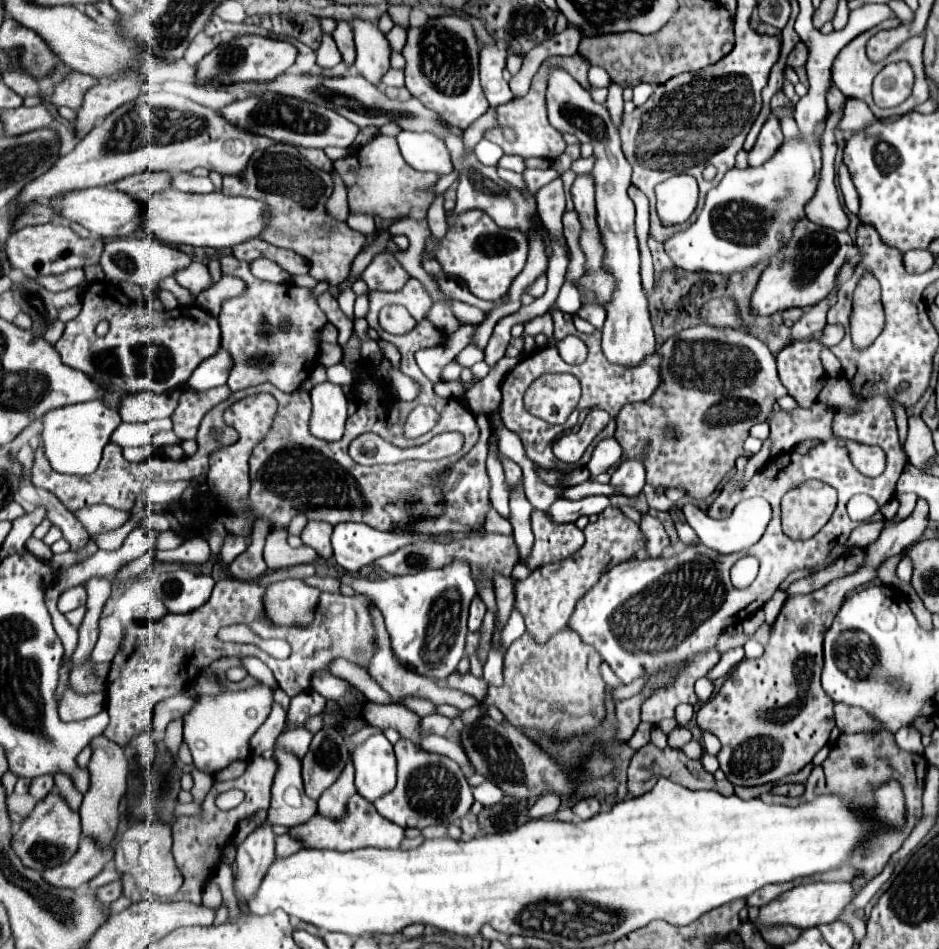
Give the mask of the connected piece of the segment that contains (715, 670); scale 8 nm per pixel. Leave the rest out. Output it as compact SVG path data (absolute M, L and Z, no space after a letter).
M736 647L736 649L730 649L726 653L722 653L722 659L708 671L708 679L710 681L716 681L720 677L726 677L740 661L744 659L744 649L742 647Z

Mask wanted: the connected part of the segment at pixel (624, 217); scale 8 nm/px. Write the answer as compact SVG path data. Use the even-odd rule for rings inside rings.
M552 67L548 71L546 105L548 105L548 119L554 129L562 133L572 133L580 141L590 141L594 145L596 165L592 169L592 175L596 181L596 213L598 213L596 219L598 219L600 239L604 245L602 265L614 277L616 285L612 299L606 303L608 317L602 327L602 351L612 363L632 367L640 363L656 347L648 313L648 301L640 285L640 251L634 225L634 203L626 193L626 189L630 187L632 167L624 159L624 153L620 149L618 129L610 123L606 107L594 103L590 93L580 83L576 83L576 79L568 71L560 67Z

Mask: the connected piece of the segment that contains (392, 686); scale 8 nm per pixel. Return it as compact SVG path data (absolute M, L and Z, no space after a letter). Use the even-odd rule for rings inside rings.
M378 609L372 611L372 617L374 617L374 627L376 627L376 637L378 637L378 651L374 653L374 659L370 661L370 675L380 683L380 687L384 691L388 691L390 695L394 695L396 699L404 697L404 695L418 695L418 697L426 697L430 699L432 703L450 703L450 705L456 705L458 709L468 709L472 705L476 705L478 701L470 695L464 695L460 691L454 691L454 689L448 689L448 687L440 687L436 681L428 679L428 677L422 677L406 667L400 667L396 661L394 661L394 655L390 651L390 639L386 635L386 627L382 615Z

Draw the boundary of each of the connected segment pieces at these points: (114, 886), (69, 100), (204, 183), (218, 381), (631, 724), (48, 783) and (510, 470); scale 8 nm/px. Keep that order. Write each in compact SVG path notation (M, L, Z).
M112 881L112 883L108 883L108 885L104 885L104 887L100 887L100 889L96 891L96 899L98 899L100 903L104 903L104 905L110 905L110 903L116 901L120 895L122 895L122 887L120 887L118 881Z
M70 71L58 85L52 97L48 97L56 107L66 105L70 109L78 107L78 103L82 103L82 91L86 91L88 87L92 87L94 83L98 83L98 79L94 79L92 75L86 73L78 73L78 71Z
M176 173L174 175L174 189L186 193L212 193L216 187L208 177L194 177L190 173Z
M220 347L216 355L212 355L210 359L202 361L193 371L188 386L196 391L204 391L210 387L218 387L224 385L230 373L230 355Z
M642 693L630 699L624 699L616 705L616 741L618 743L628 741L634 735L640 723L640 705L642 705Z
M40 775L40 777L34 777L34 779L32 779L30 795L32 795L36 801L40 801L40 799L44 799L52 789L54 789L54 777L52 777L52 775Z
M496 453L496 455L498 455L498 461L502 463L502 467L504 467L504 471L506 471L506 483L508 483L510 487L514 487L516 481L520 481L520 477L522 477L520 467L518 467L514 461L510 461L508 457L504 457L502 453Z

